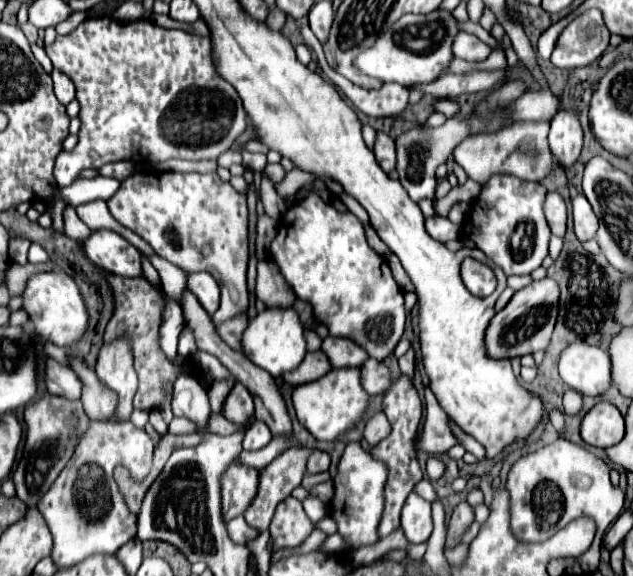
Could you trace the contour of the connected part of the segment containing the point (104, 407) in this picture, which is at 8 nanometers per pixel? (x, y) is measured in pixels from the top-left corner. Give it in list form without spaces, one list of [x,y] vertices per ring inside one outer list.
[[[71,358],[71,368],[77,372],[77,376],[81,376],[81,380],[85,380],[85,396],[81,398],[85,414],[89,418],[109,420],[109,416],[113,416],[117,396],[113,396],[113,392],[109,392],[107,388],[101,388],[101,384],[97,384],[95,372],[87,368],[81,360]]]

